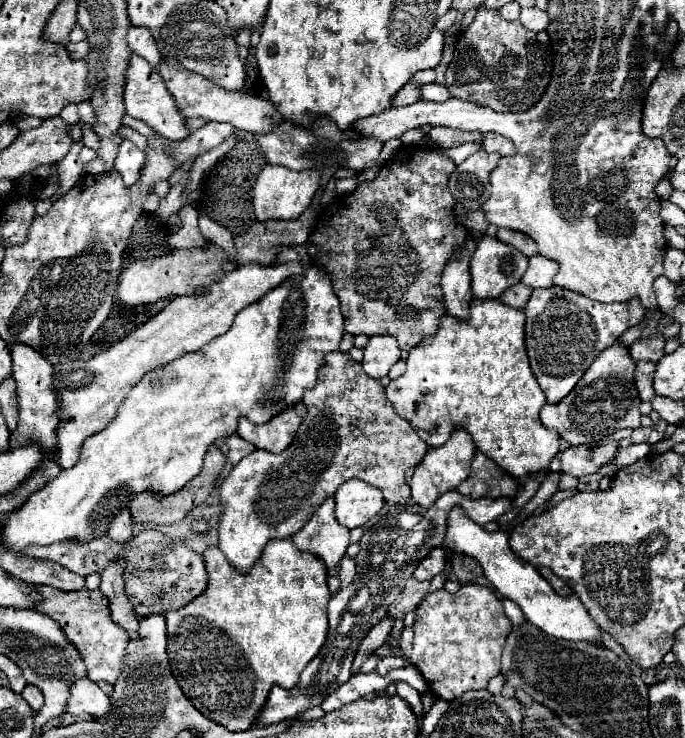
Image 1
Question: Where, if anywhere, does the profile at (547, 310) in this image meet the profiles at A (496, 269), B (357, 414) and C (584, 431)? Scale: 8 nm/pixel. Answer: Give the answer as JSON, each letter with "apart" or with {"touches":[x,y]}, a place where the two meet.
{"A":"apart","B":"apart","C":{"touches":[582,374]}}

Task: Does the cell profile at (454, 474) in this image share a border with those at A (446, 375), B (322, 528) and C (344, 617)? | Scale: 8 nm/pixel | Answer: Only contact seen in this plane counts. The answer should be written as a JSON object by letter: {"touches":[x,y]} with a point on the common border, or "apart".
{"A":{"touches":[450,436]},"B":"apart","C":{"touches":[434,502]}}

